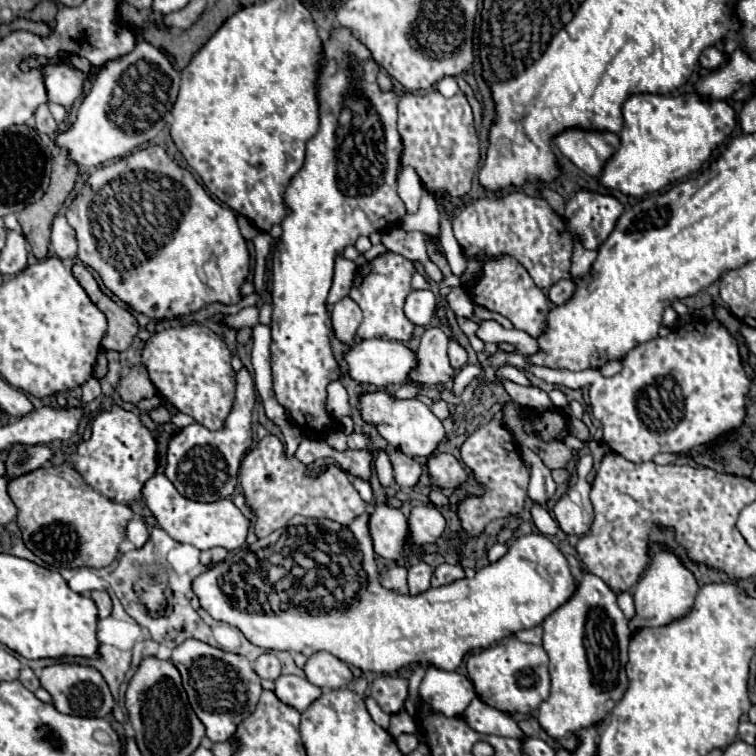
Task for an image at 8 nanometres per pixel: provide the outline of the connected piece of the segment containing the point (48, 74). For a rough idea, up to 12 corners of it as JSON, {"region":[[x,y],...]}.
{"region":[[67,63],[45,67],[49,101],[67,111],[87,73]]}

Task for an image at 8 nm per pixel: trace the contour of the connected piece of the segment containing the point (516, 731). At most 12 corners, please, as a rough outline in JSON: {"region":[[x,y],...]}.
{"region":[[475,697],[463,719],[481,733],[523,741],[511,715]]}

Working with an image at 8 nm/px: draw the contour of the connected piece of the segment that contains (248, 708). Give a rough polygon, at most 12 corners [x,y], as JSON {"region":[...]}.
{"region":[[187,639],[173,649],[213,743],[255,711],[245,657]]}

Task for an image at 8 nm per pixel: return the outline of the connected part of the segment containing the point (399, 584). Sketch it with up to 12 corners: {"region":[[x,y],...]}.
{"region":[[393,567],[381,577],[381,585],[407,595],[407,569]]}

